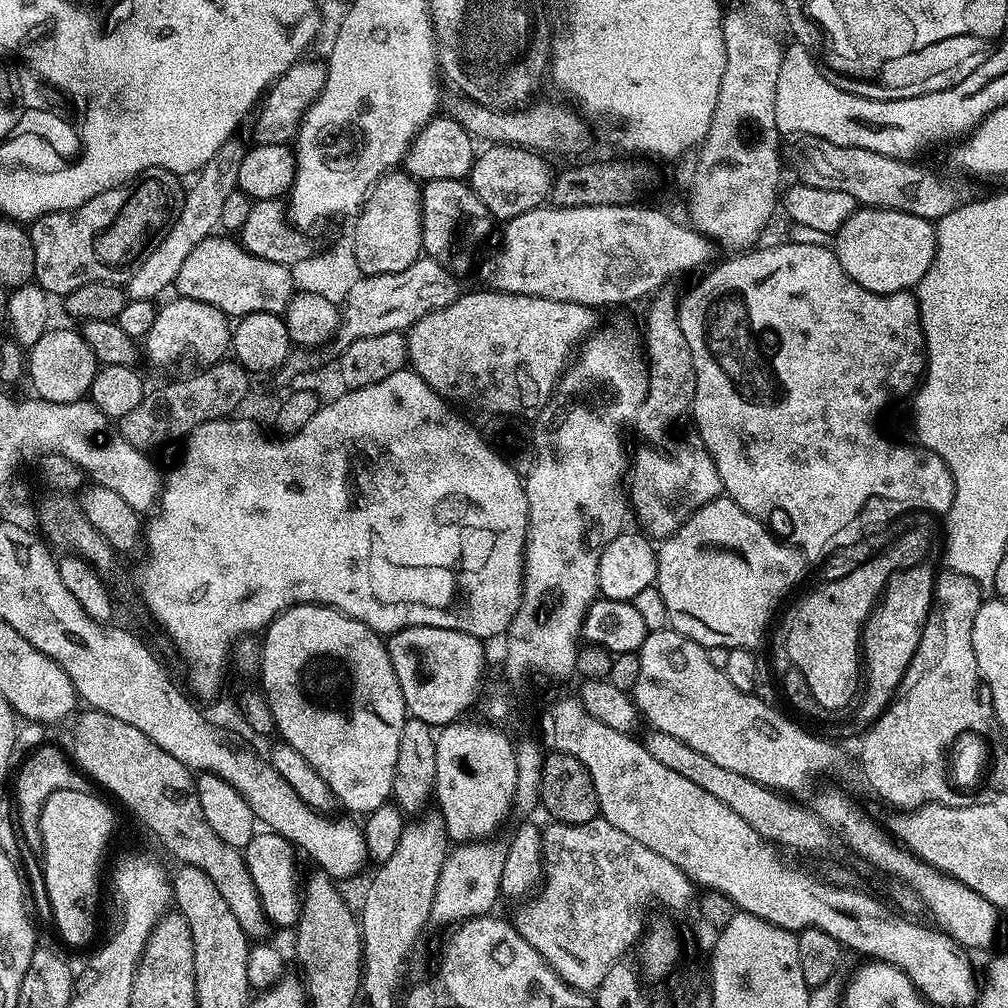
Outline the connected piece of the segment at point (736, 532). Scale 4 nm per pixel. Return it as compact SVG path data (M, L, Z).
M721 494L708 504L703 504L696 513L689 518L679 530L667 540L659 545L656 553L656 583L654 587L662 594L662 602L666 602L666 614L668 622L672 629L694 642L698 642L703 648L715 650L727 650L729 648L750 648L759 649L760 639L764 636L764 631L768 628L768 623L772 620L772 615L776 612L776 607L780 604L780 599L799 582L804 576L805 553L801 549L793 546L791 543L783 544L780 540L775 540L770 533L764 529L765 521L763 519L750 515L742 506L738 506L726 494Z

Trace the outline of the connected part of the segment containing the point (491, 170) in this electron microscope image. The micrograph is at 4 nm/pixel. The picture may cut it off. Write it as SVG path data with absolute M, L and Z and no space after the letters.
M498 142L477 155L468 175L468 185L482 202L485 211L499 222L513 220L518 214L541 207L551 193L551 171L539 153L519 145Z

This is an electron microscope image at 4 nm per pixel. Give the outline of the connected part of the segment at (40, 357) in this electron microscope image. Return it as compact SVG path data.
M53 327L32 344L26 356L26 366L30 371L30 380L32 376L32 388L36 391L33 393L39 399L69 404L85 399L93 391L91 388L96 380L98 362L79 331Z

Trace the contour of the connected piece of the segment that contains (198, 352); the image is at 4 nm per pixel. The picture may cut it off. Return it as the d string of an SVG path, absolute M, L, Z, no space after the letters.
M175 298L169 302L165 308L161 307L154 318L154 326L150 326L147 336L142 340L142 352L148 355L148 360L152 364L157 364L160 368L168 368L171 364L180 364L183 360L193 360L196 366L207 366L216 364L229 355L232 343L233 325L229 317L224 315L222 310L210 306L206 302L197 300L186 300Z

